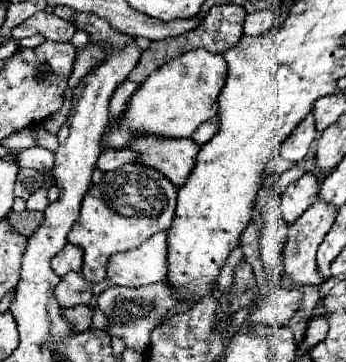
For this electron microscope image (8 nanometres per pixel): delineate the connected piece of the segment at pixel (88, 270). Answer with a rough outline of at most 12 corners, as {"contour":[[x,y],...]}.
{"contour":[[128,163],[86,193],[68,241],[82,277],[136,249],[174,217],[178,189]]}

